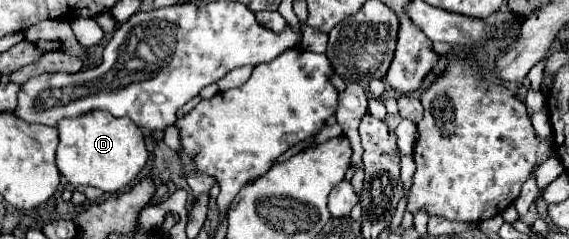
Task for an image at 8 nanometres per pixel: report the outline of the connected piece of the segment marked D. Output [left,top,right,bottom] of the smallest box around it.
[56,110,150,194]

